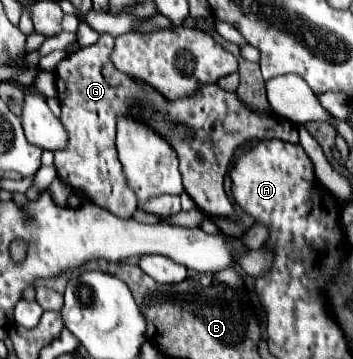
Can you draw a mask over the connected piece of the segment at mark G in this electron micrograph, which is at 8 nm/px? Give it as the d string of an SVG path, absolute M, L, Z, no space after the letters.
M101 34L97 44L89 46L89 48L79 48L77 52L69 54L67 58L63 58L59 62L59 66L55 70L57 98L61 104L61 122L67 130L67 136L69 136L67 146L63 150L55 152L55 168L57 168L59 178L63 178L63 182L67 182L71 188L89 194L93 204L111 210L119 218L131 218L133 212L137 210L137 198L135 198L135 192L129 190L129 186L127 186L122 164L119 161L118 152L115 150L115 124L117 124L119 114L127 112L129 116L139 118L139 120L147 122L149 126L153 126L153 130L157 130L177 150L179 172L183 176L183 188L193 198L193 202L197 204L197 208L203 214L207 214L211 218L237 220L233 204L229 202L229 198L223 190L223 176L227 174L227 168L233 160L235 150L251 140L265 140L265 138L281 138L281 140L297 144L299 142L297 126L287 122L285 118L275 116L275 114L253 112L247 104L241 102L241 98L237 98L235 92L225 92L217 84L207 84L197 94L171 102L171 100L163 98L149 84L139 84L139 82L135 82L135 78L121 74L119 70L113 68L111 60L109 60L111 50L113 50L113 42L115 42L113 36Z

